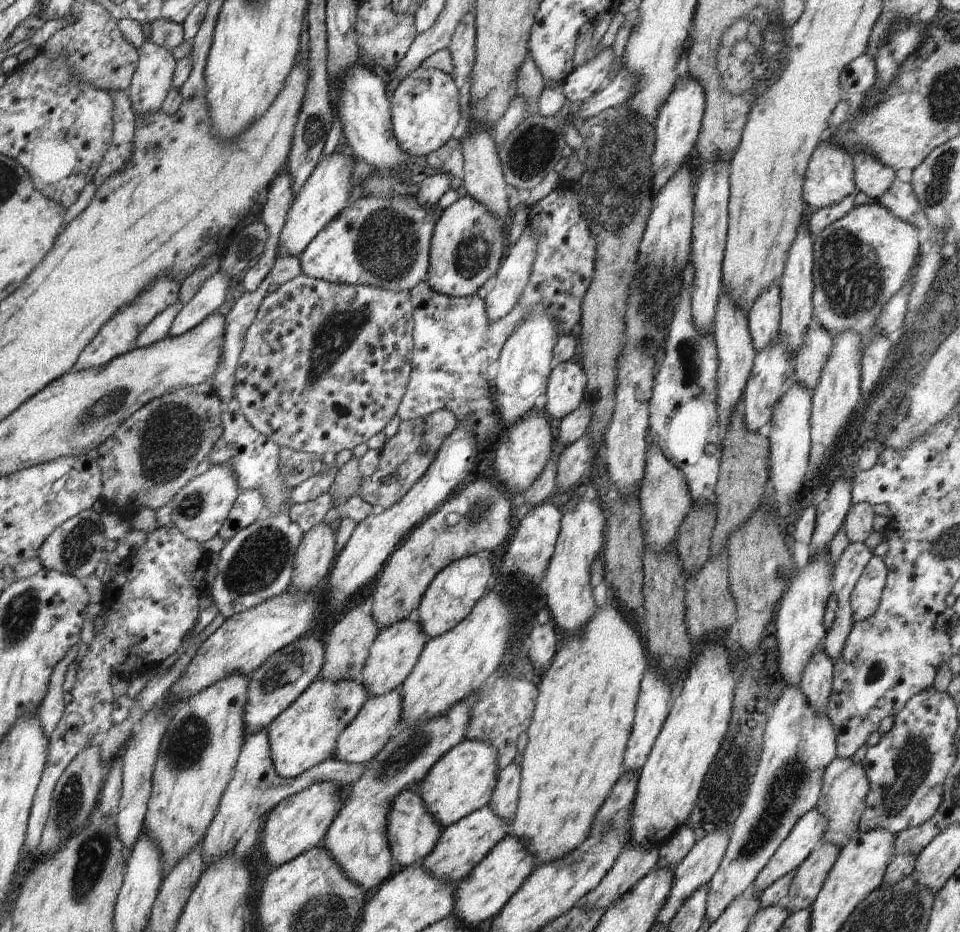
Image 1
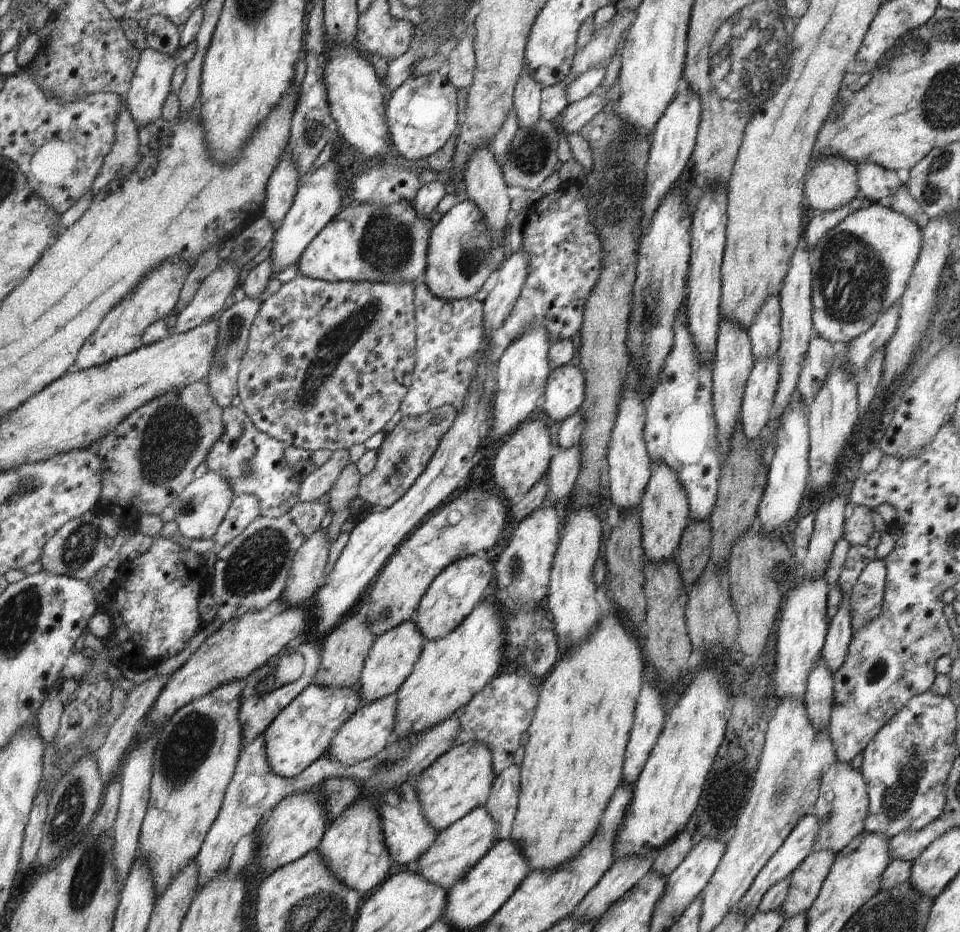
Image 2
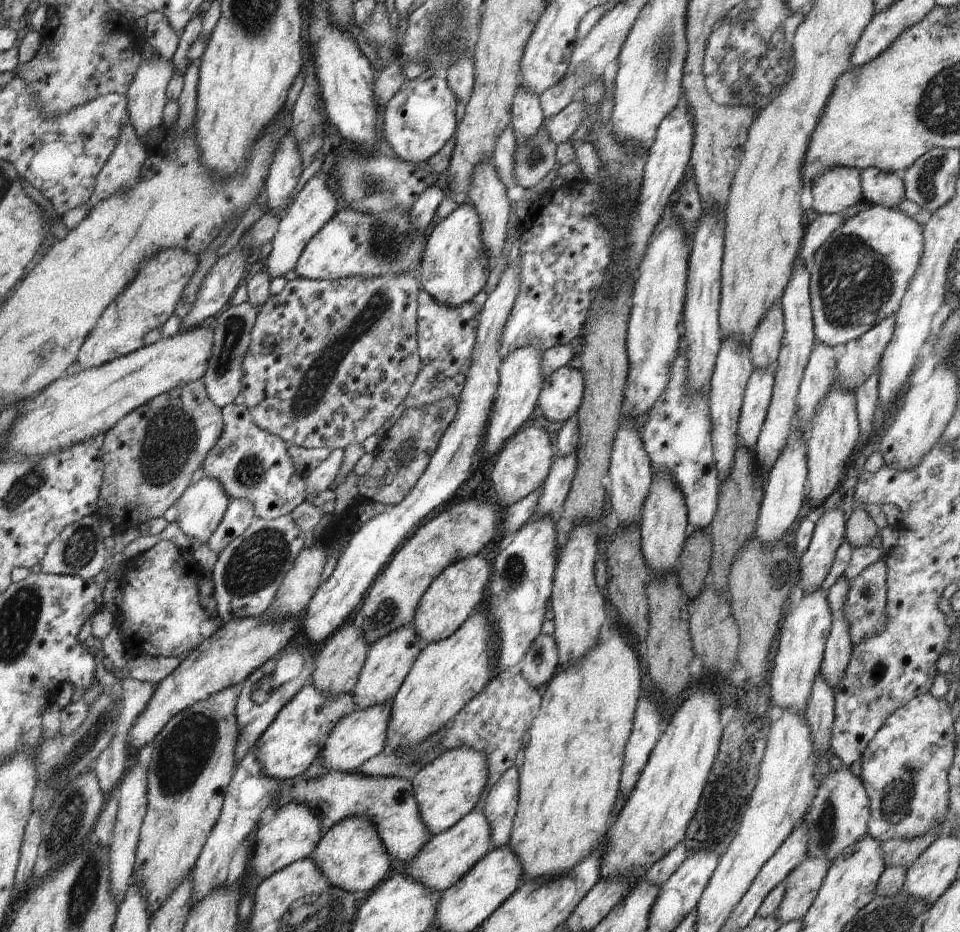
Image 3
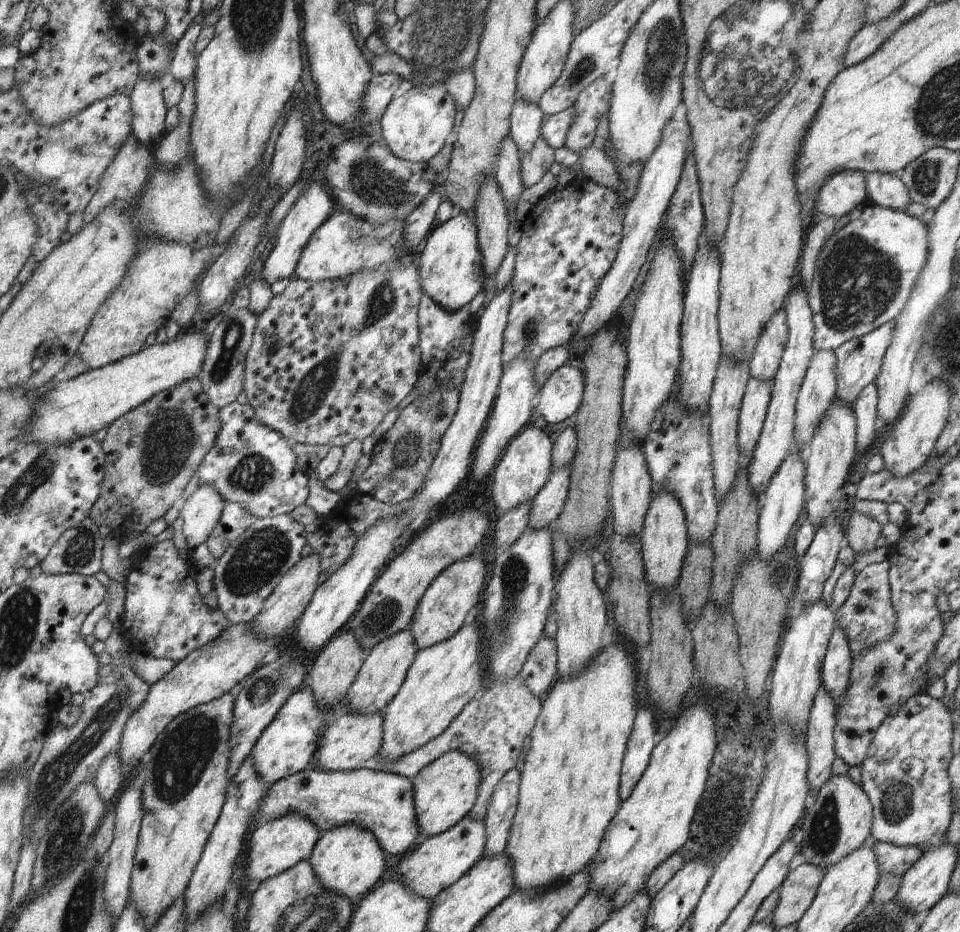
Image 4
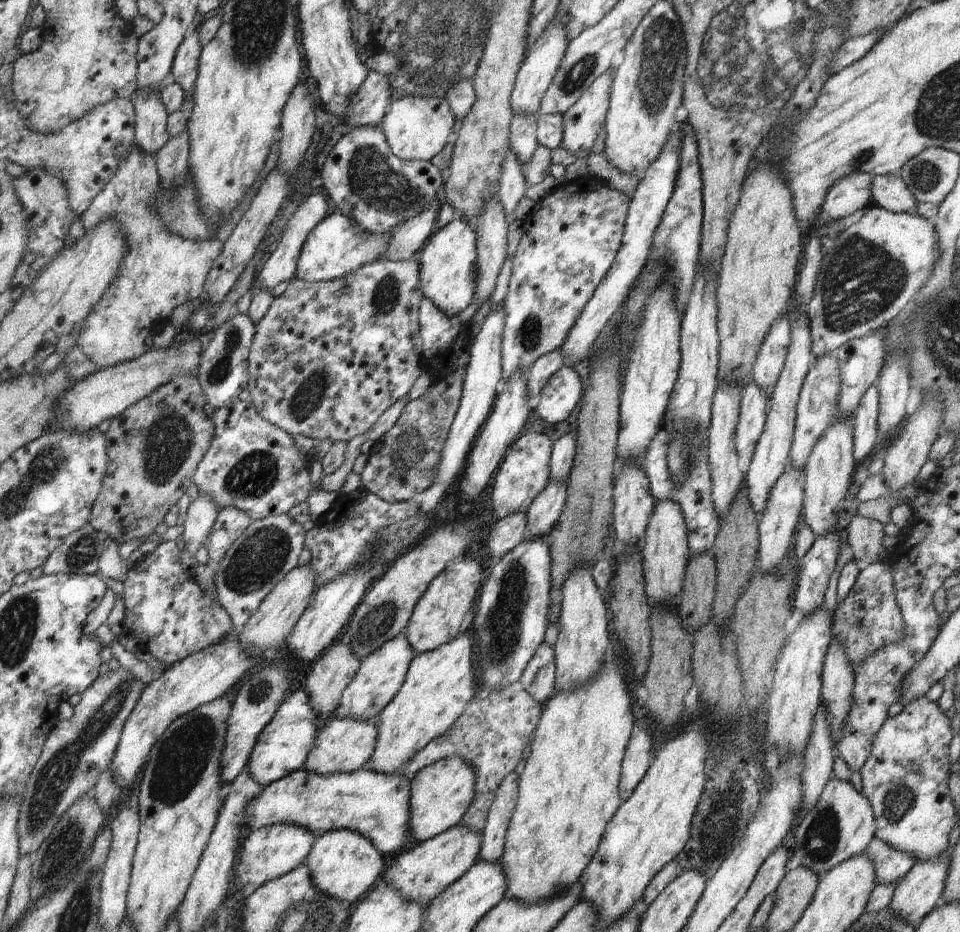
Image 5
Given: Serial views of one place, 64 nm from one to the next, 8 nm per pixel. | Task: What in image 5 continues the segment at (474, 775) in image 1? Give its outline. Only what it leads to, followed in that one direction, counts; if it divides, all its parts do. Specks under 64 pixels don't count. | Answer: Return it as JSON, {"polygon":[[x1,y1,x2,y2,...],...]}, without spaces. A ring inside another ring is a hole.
{"polygon":[[452,756,430,764,410,778,410,839,425,842,461,823,474,800,476,776,466,760]]}

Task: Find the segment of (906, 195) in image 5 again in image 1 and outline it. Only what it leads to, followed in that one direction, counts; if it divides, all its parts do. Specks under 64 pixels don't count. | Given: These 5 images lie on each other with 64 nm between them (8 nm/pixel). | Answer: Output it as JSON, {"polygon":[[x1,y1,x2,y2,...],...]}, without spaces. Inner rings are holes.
{"polygon":[[868,150,856,152,851,156,857,190,870,196,872,200,878,200,897,178,895,171,876,160,876,156,872,156]]}

